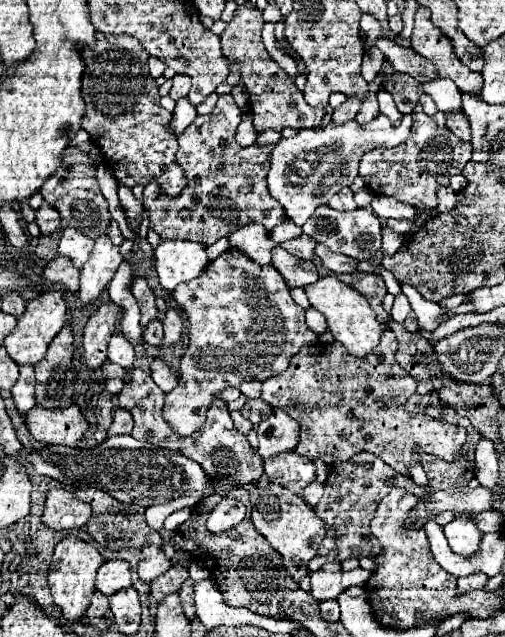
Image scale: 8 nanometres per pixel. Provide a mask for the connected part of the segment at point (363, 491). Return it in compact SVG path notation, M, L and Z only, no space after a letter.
M359 452L341 466L331 468L325 480L325 494L321 502L315 506L315 514L327 524L327 536L323 538L317 550L319 558L315 556L309 568L317 570L325 562L333 560L343 562L347 558L375 558L381 552L379 540L369 530L369 522L377 506L375 498L387 496L395 486L403 486L407 490L419 490L411 478L397 474L391 466L387 466L379 456L371 452Z

